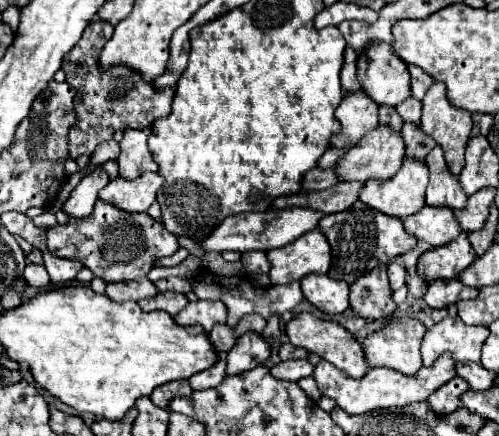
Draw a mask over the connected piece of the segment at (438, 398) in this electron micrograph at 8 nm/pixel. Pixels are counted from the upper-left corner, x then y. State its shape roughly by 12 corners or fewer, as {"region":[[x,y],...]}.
{"region":[[452,378],[432,392],[426,404],[436,414],[450,414],[468,390],[462,378]]}

